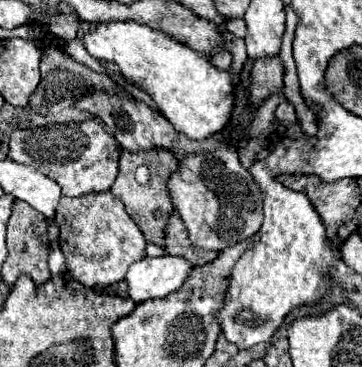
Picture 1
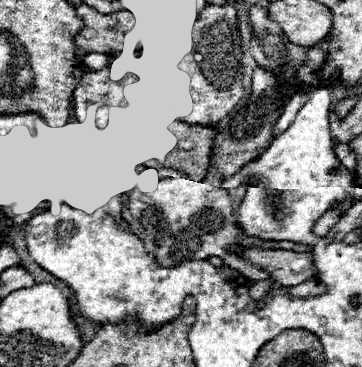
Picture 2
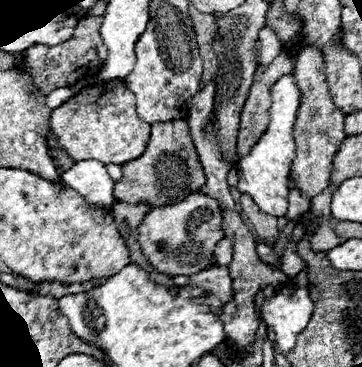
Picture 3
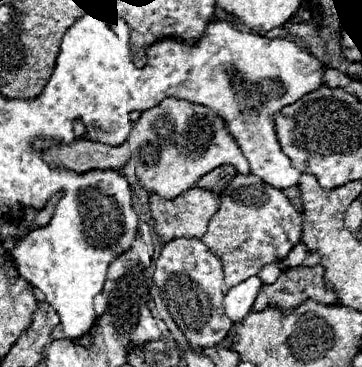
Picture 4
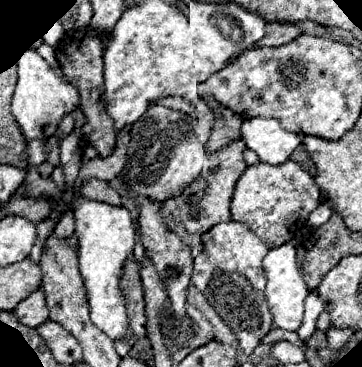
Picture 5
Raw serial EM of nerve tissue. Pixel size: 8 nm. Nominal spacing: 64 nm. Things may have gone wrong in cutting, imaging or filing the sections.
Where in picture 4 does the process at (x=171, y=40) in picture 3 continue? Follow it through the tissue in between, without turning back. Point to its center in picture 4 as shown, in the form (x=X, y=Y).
(x=191, y=278)

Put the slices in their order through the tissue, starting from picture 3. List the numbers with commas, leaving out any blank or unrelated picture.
3, 5, 1, 2, 4

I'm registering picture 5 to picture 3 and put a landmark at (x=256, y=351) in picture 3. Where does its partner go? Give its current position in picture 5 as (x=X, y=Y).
(x=60, y=51)

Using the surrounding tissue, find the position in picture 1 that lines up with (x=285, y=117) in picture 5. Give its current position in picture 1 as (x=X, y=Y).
(x=159, y=302)

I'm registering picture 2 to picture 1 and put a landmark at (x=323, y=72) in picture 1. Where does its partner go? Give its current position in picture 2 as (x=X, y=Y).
(x=301, y=325)

